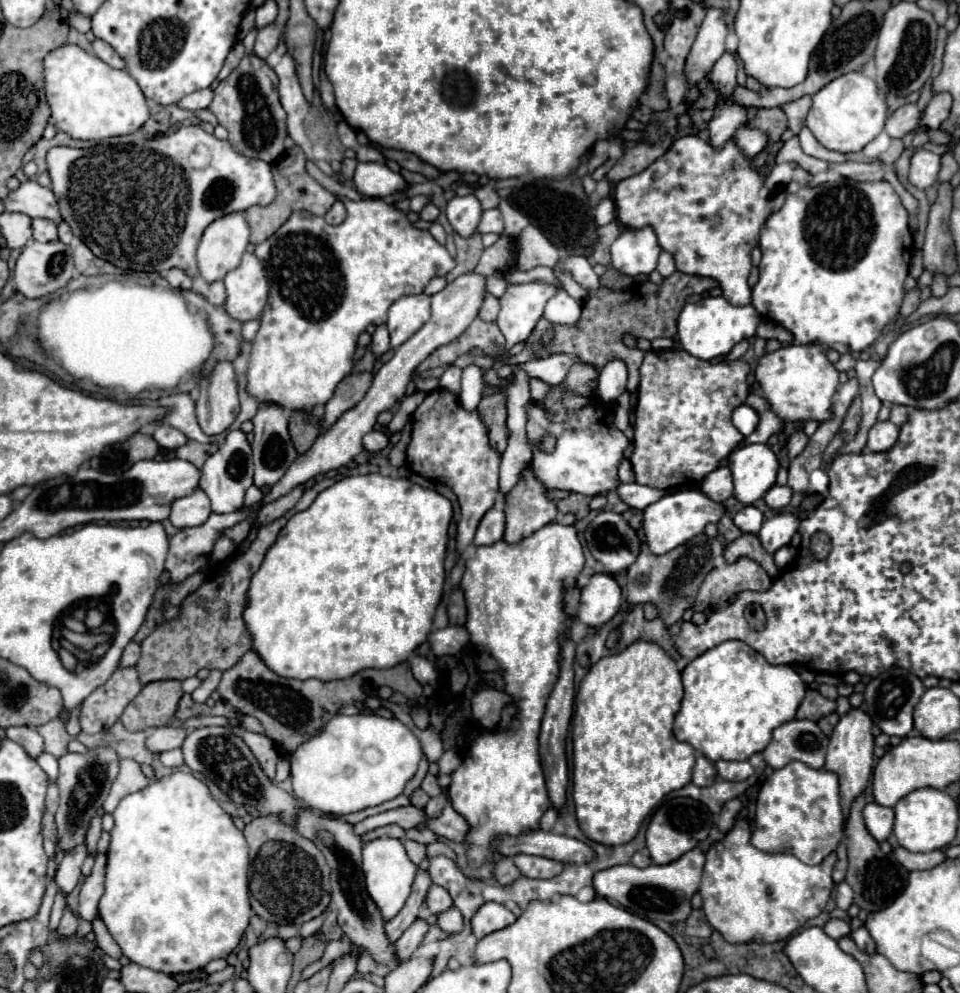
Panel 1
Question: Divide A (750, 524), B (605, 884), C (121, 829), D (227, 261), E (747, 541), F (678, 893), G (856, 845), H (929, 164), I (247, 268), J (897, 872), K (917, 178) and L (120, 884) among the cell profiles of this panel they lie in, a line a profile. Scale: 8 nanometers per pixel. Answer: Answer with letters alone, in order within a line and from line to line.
A
B F
C L
D
E
G J
H K
I

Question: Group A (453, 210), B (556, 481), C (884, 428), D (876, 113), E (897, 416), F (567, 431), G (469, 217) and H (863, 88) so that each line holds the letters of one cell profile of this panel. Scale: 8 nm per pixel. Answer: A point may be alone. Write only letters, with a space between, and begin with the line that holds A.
A G
B F
C
D H
E

